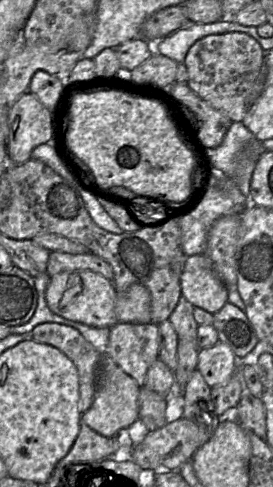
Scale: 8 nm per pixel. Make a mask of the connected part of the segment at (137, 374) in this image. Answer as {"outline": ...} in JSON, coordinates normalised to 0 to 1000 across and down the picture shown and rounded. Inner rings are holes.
{"outline":[[[429,661],[403,674],[385,727],[520,795],[557,745],[579,737],[586,684],[564,663]]]}

